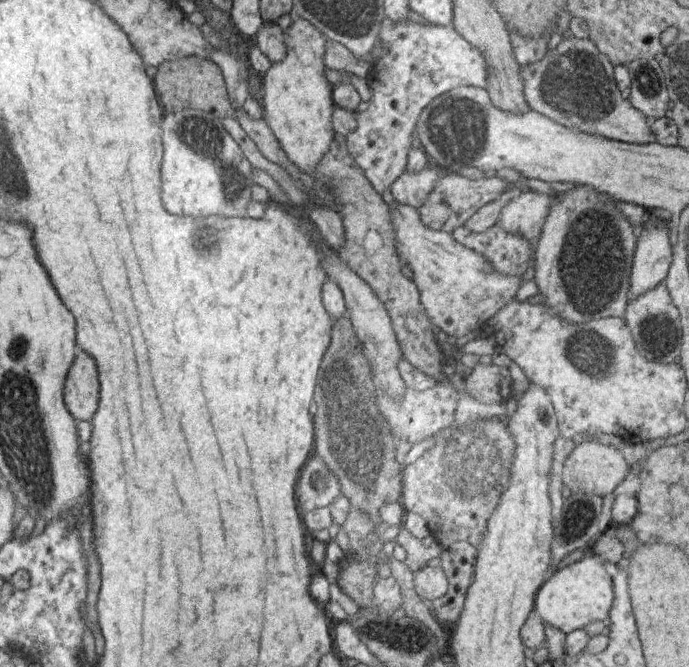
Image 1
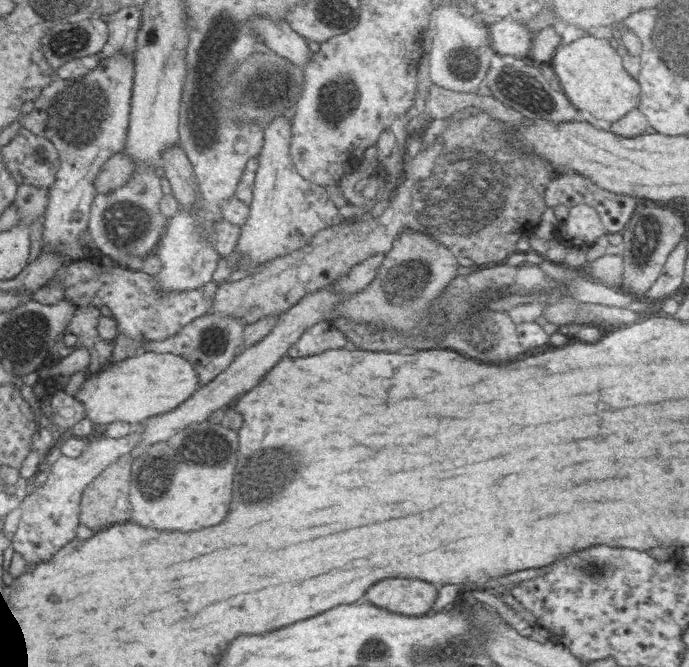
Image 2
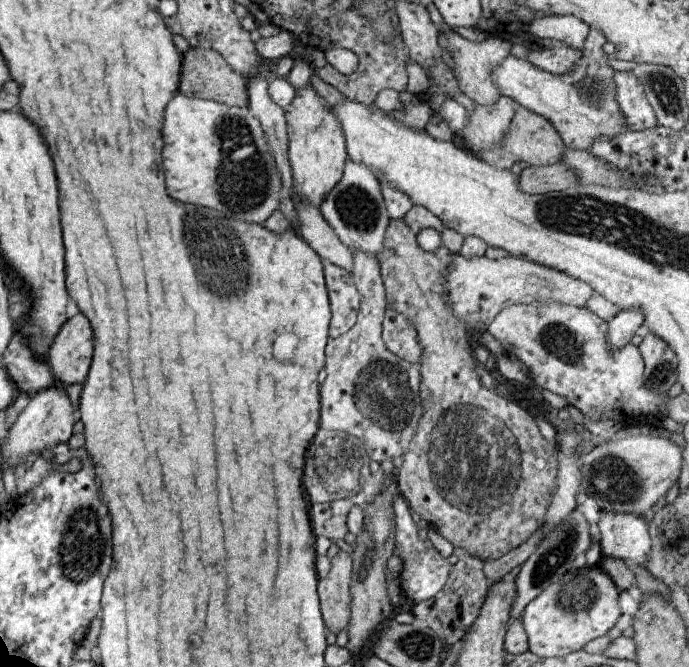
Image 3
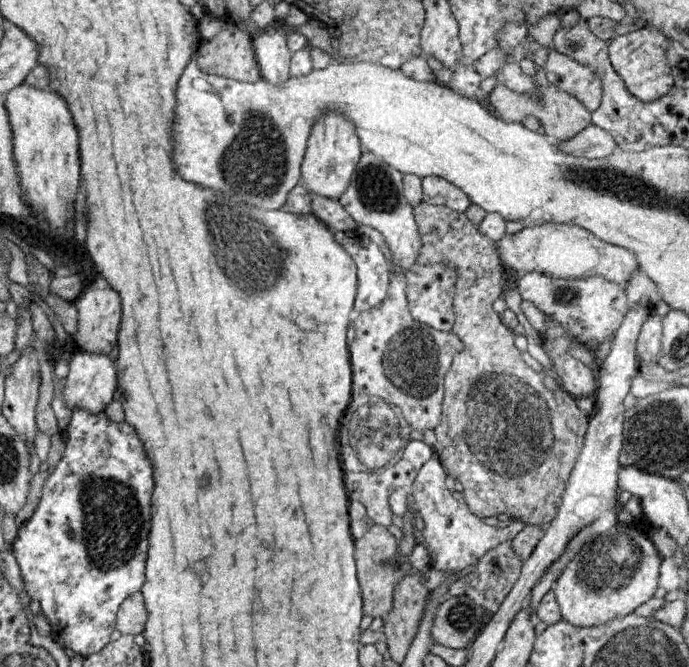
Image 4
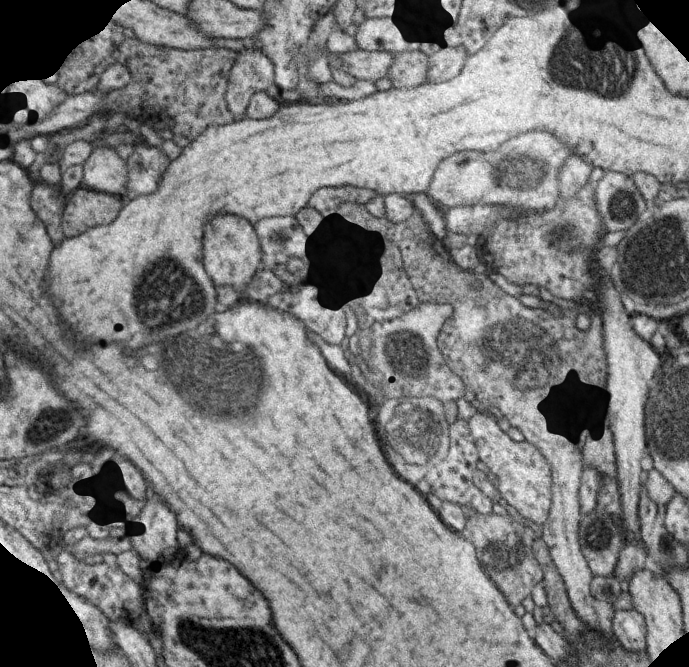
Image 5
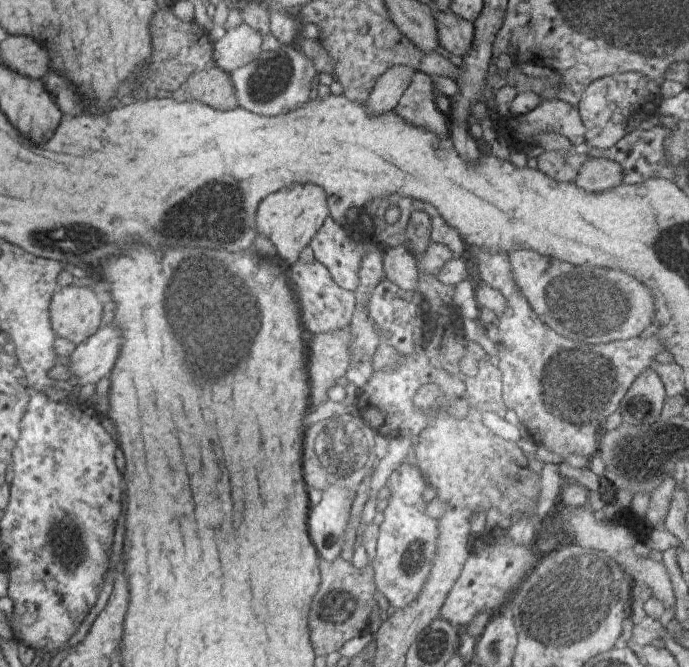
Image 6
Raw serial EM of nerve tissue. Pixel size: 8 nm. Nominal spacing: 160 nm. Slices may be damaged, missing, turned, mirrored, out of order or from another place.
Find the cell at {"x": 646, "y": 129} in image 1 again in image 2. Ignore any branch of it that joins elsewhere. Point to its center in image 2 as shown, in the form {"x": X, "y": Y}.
{"x": 87, "y": 118}

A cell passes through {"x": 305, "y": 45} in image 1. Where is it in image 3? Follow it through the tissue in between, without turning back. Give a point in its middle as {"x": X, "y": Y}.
{"x": 318, "y": 155}

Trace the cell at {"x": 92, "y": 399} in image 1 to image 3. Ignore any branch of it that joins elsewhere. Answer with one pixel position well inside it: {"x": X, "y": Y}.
{"x": 70, "y": 357}

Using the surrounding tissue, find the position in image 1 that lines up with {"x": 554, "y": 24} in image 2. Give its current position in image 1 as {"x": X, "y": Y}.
{"x": 635, "y": 561}

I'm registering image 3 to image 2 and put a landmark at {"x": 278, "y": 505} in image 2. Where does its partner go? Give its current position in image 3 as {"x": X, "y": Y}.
{"x": 182, "y": 248}

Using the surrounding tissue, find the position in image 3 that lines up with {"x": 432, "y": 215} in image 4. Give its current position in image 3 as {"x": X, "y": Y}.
{"x": 407, "y": 244}

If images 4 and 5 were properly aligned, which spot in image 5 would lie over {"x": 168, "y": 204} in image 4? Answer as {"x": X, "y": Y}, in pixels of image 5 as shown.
{"x": 118, "y": 363}

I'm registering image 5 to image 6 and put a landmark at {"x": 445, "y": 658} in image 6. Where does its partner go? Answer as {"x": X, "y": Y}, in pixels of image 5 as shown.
{"x": 617, "y": 536}

